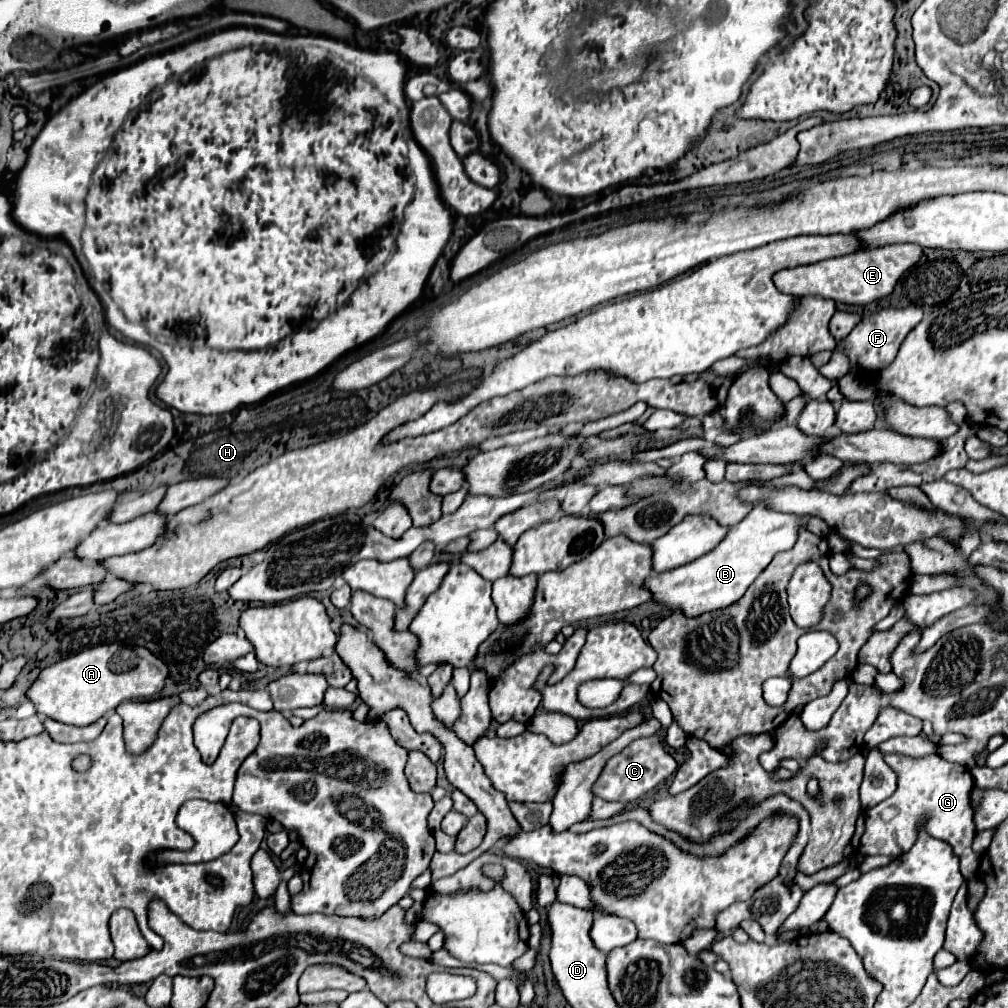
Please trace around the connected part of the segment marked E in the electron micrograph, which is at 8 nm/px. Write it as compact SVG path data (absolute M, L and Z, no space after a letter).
M912 243L886 245L880 249L854 251L848 255L824 259L824 261L818 261L812 265L784 269L784 271L778 271L772 279L774 279L774 285L778 287L778 291L782 291L786 295L796 295L796 297L816 295L822 299L832 299L836 303L868 305L872 301L888 297L894 291L900 277L920 261L922 253L924 253L924 249L920 245L912 245Z

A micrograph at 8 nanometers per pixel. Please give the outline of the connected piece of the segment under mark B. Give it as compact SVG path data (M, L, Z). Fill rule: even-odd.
M760 503L740 523L730 527L728 535L716 549L700 557L698 561L676 567L668 573L648 577L646 589L654 593L654 599L658 603L664 603L668 609L680 607L684 613L688 613L688 617L728 607L744 595L750 583L770 565L776 553L794 547L800 529L804 529L806 525L806 517L780 513Z

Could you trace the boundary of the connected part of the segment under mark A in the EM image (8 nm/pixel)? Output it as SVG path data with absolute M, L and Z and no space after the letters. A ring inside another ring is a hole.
M118 643L98 645L46 667L28 689L28 697L40 715L80 727L106 717L122 701L158 695L164 689L168 675L168 665L146 647L124 647Z

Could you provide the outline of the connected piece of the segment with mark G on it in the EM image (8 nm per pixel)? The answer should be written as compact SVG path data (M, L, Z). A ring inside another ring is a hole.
M886 753L884 761L898 775L898 789L892 797L866 811L866 833L860 841L860 853L900 857L900 853L906 853L916 843L918 831L922 827L932 837L944 839L954 847L954 853L962 861L962 875L966 879L976 877L980 855L970 847L976 835L972 821L974 813L970 807L970 791L974 787L970 769L958 763L948 763L938 753L924 757ZM922 821L924 825L920 825Z

